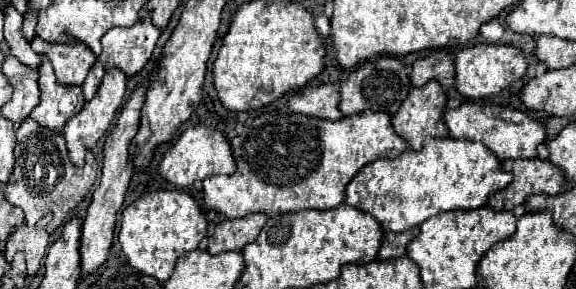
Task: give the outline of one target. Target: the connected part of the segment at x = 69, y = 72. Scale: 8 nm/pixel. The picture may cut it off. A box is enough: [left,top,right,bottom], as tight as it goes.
[33,34,95,84]

